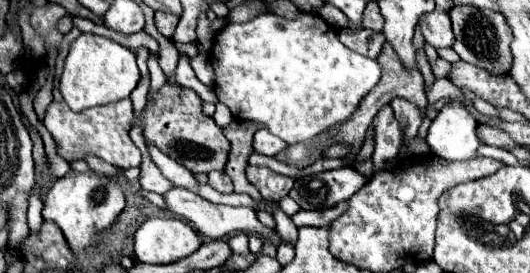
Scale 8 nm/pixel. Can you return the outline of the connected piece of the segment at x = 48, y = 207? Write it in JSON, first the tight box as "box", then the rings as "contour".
{"box":[42,171,126,253],"contour":[[[72,171],[66,177],[58,179],[54,187],[48,191],[42,217],[52,219],[62,229],[72,251],[86,253],[86,249],[96,241],[96,235],[108,229],[112,221],[116,221],[124,205],[126,205],[124,189],[118,185],[118,181],[96,171],[88,171],[88,173]]]}

